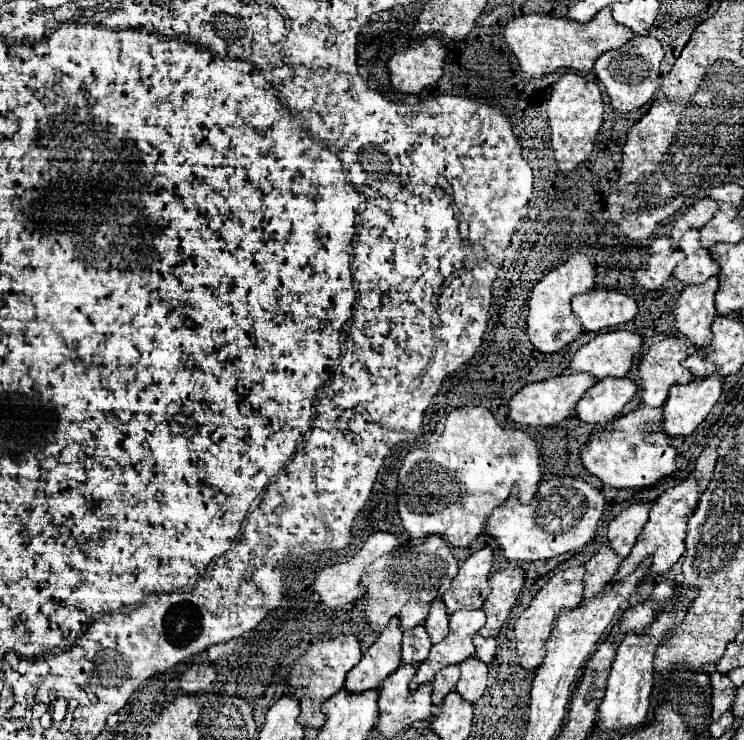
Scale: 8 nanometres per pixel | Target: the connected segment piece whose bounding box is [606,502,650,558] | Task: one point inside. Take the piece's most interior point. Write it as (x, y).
(624, 529)

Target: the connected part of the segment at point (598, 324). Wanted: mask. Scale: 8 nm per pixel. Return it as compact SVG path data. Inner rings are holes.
M592 290L574 296L572 310L588 332L600 332L630 322L636 316L638 306L632 298L616 290Z

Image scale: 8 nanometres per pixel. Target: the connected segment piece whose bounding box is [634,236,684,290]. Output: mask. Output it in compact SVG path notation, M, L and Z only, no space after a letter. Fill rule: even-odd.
M658 236L652 242L652 256L648 258L648 264L640 268L634 274L634 278L642 288L654 290L672 276L672 270L682 260L684 260L684 252L672 248L672 240L668 236Z

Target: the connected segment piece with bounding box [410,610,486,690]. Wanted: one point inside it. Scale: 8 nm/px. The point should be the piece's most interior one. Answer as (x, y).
(457, 646)

